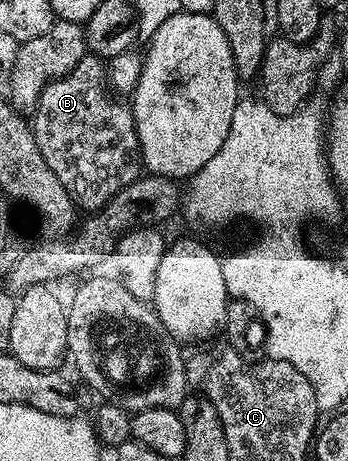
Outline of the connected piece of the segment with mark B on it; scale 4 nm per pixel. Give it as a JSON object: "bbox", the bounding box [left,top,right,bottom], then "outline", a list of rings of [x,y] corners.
{"bbox":[33,52,141,212],"outline":[[[90,52],[84,53],[77,68],[70,70],[64,78],[51,79],[51,83],[41,92],[33,111],[33,129],[37,148],[41,148],[41,156],[45,156],[57,180],[61,180],[76,203],[82,209],[84,206],[87,212],[102,210],[111,198],[140,177],[141,155],[135,117],[130,105],[109,89],[104,59],[96,58]]]}

